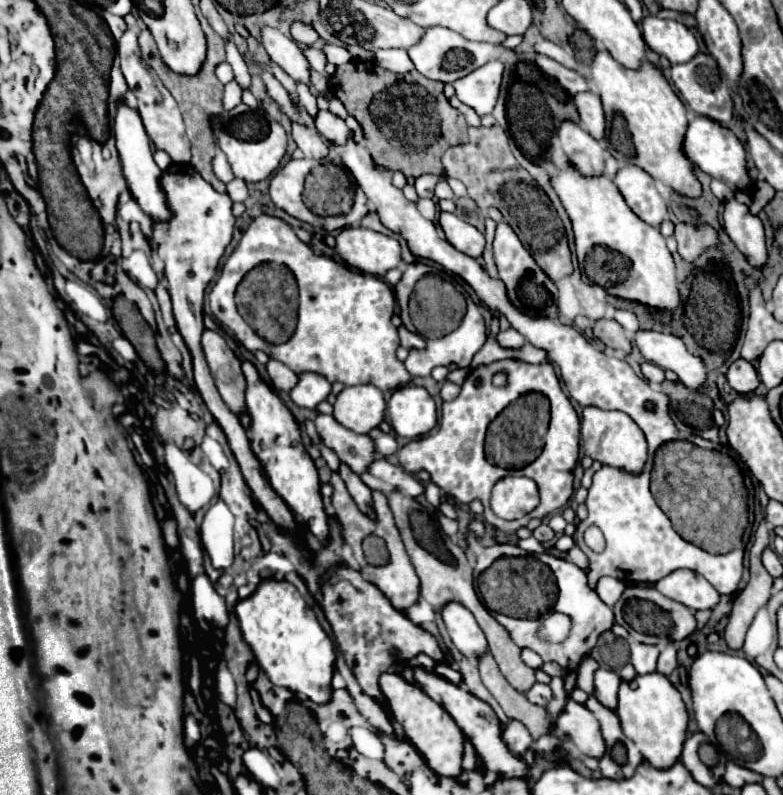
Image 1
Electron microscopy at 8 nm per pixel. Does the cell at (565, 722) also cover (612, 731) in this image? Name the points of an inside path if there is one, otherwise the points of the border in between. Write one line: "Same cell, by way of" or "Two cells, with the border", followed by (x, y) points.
Two cells, with the border (585, 704), (586, 707), (594, 714), (594, 717), (596, 717), (596, 719), (598, 720), (598, 723), (600, 724), (600, 731), (605, 741)

